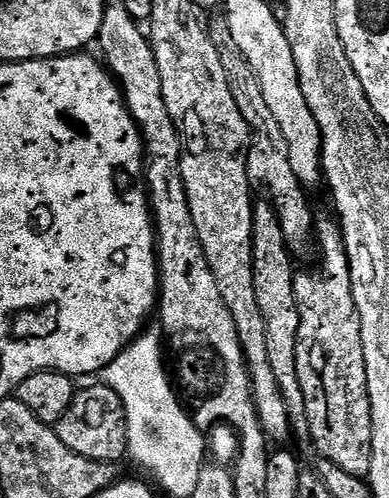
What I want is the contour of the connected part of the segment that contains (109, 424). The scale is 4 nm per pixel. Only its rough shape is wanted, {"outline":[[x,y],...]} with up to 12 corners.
{"outline":[[107,385],[78,389],[55,427],[84,458],[120,463],[125,409]]}

